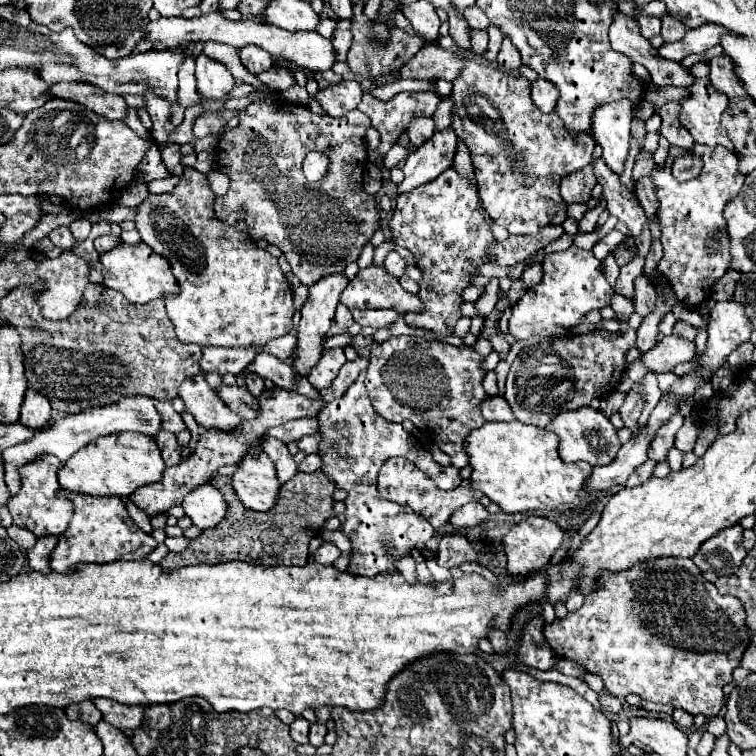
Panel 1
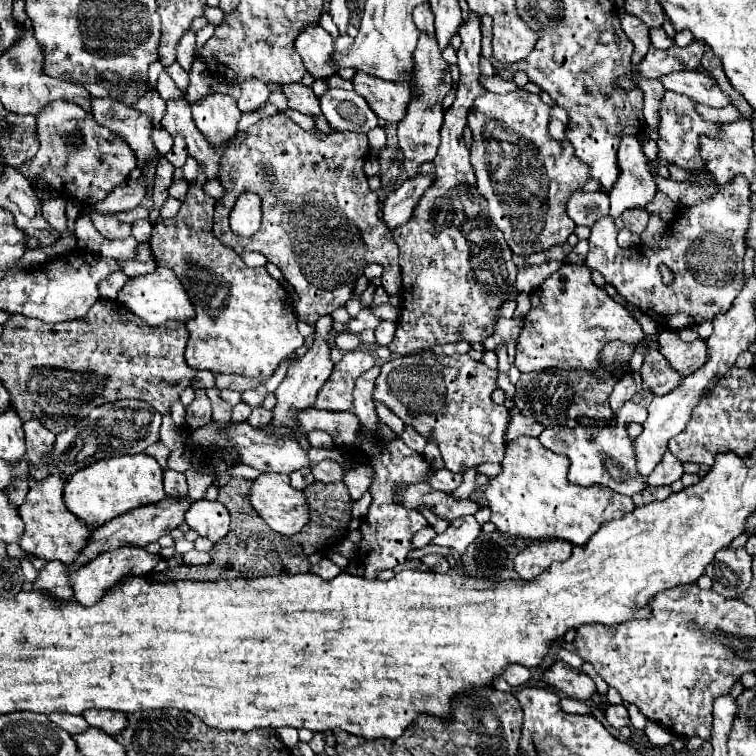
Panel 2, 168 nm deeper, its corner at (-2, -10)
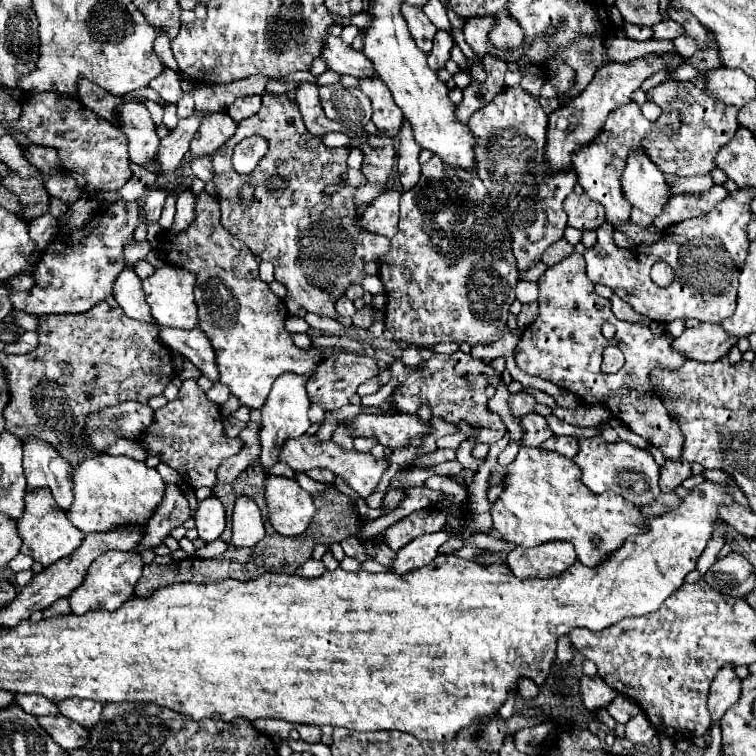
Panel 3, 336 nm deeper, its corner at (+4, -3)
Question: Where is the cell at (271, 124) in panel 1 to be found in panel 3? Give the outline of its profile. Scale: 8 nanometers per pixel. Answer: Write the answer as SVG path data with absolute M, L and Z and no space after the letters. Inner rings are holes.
M263 93L261 97L261 111L239 123L235 135L213 157L213 181L219 191L221 223L235 237L243 239L253 255L273 263L275 281L287 289L283 301L289 313L303 307L319 317L339 319L335 299L339 299L349 285L359 281L365 263L375 261L389 251L389 239L365 233L359 227L353 201L355 187L341 185L341 173L347 169L349 147L331 149L321 139L311 137L303 127L297 103L287 99L285 93ZM245 135L263 135L269 141L269 153L247 177L255 187L255 201L247 207L239 203L239 189L245 185L245 175L237 175L231 165L233 147L243 141ZM275 173L287 179L287 187L271 193L263 183ZM331 185L341 185L341 189L335 195L325 195L325 189Z

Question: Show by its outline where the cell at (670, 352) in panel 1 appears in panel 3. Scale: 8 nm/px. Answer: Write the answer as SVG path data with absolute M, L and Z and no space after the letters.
M699 323L693 329L685 329L681 337L675 339L675 351L683 351L687 359L695 361L719 361L737 347L737 337L729 335L721 325Z

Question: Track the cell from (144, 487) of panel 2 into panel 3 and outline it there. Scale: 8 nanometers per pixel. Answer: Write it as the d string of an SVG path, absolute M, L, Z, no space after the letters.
M99 453L73 471L73 493L75 501L67 519L83 533L103 533L127 525L147 525L165 495L165 481L157 469L147 467L143 461Z

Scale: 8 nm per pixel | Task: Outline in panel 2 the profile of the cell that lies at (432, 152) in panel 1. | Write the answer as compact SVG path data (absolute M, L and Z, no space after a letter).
M417 174L415 178L407 178L397 190L393 190L383 204L385 224L391 230L405 224L411 218L419 198L433 182L435 182L435 174Z

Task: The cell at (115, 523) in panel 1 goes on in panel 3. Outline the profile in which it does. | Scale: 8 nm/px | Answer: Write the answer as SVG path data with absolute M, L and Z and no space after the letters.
M107 551L107 555L101 555L95 559L91 565L91 571L83 585L79 585L71 595L69 595L69 605L75 615L85 615L87 611L93 609L105 609L105 611L117 611L125 601L133 597L135 583L141 577L143 561L141 555L135 555L133 551L121 553L121 551Z

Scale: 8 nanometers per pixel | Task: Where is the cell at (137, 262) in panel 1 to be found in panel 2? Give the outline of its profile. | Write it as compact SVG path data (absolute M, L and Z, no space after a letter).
M155 268L153 272L149 274L143 274L143 276L131 276L125 286L121 288L117 300L127 306L127 310L131 310L133 314L137 314L141 320L145 320L147 324L155 326L155 324L161 324L161 322L167 322L167 320L179 320L179 322L185 322L187 318L193 316L193 306L191 306L191 300L187 296L187 292L183 290L181 282L177 280L177 276L173 274L173 270L169 268Z

